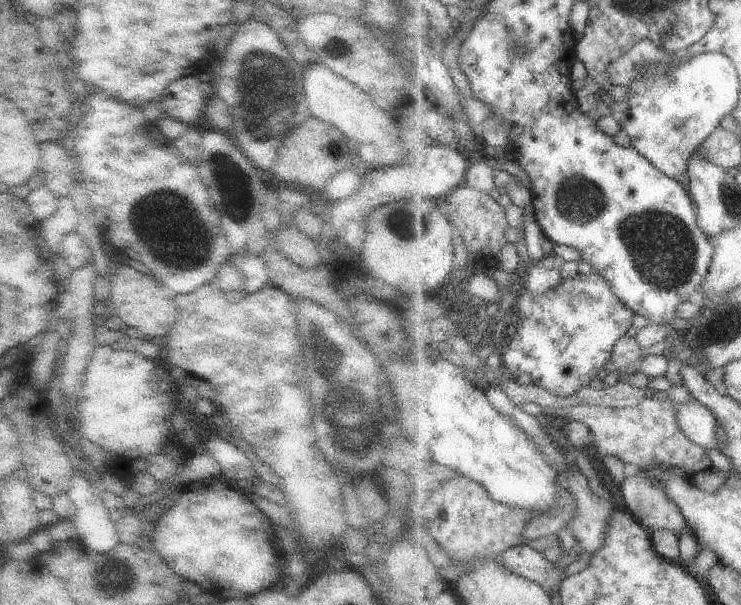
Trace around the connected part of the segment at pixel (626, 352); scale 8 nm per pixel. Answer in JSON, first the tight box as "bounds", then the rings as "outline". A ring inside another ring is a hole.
{"bounds":[612,336,651,382],"outline":[[[624,336],[618,344],[615,345],[612,361],[616,366],[615,373],[622,382],[627,382],[630,375],[635,375],[647,362],[647,355],[651,351],[646,351],[640,340],[630,336]]]}

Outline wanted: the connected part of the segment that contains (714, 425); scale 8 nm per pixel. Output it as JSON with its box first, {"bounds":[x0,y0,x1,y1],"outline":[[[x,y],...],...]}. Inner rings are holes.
{"bounds":[678,401,724,452],"outline":[[[700,401],[678,404],[679,426],[695,443],[723,452],[724,444],[719,440],[717,416]]]}

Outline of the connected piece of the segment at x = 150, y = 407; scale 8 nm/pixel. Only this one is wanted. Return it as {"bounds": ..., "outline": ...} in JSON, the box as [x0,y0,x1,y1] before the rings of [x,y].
{"bounds":[80,346,174,486],"outline":[[[99,346],[85,370],[81,390],[84,400],[80,406],[86,422],[84,434],[110,456],[134,462],[135,471],[130,478],[124,478],[129,486],[136,474],[146,473],[151,456],[165,452],[172,444],[174,404],[170,401],[169,391],[160,391],[161,382],[154,373],[155,368],[152,360],[137,352]]]}

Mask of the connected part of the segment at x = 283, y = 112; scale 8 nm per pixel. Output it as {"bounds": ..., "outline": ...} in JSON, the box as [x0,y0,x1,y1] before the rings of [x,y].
{"bounds":[215,18,311,173],"outline":[[[252,18],[238,26],[238,30],[234,32],[230,44],[225,49],[226,54],[220,58],[221,78],[215,90],[231,112],[232,133],[230,138],[260,172],[263,170],[272,173],[272,168],[276,166],[276,160],[278,160],[278,148],[284,142],[284,138],[296,126],[308,122],[311,116],[304,95],[303,70],[284,47],[276,30]]]}

